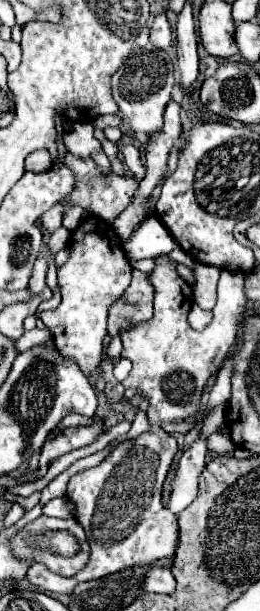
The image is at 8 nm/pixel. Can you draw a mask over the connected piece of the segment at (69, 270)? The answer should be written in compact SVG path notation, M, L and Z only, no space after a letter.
M90 217L84 223L94 227L76 227L72 231L68 249L70 259L64 267L58 269L58 285L62 291L62 303L54 311L40 313L40 319L54 333L54 345L62 355L74 359L86 377L92 377L100 371L104 355L104 337L106 337L106 273L108 273L108 299L110 305L122 297L130 285L132 267L120 247L120 239L114 233L114 227L98 217Z

